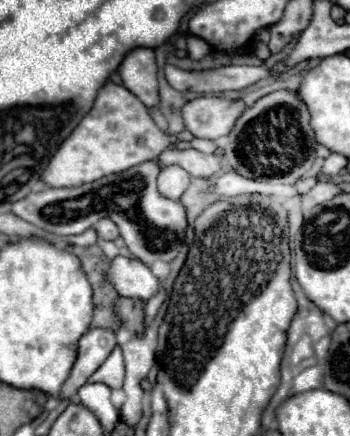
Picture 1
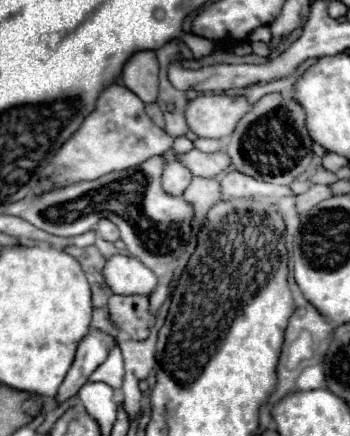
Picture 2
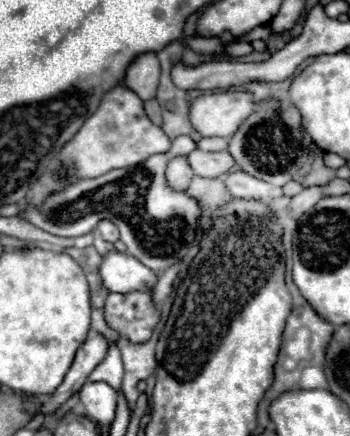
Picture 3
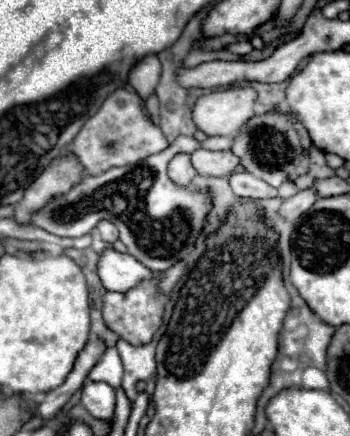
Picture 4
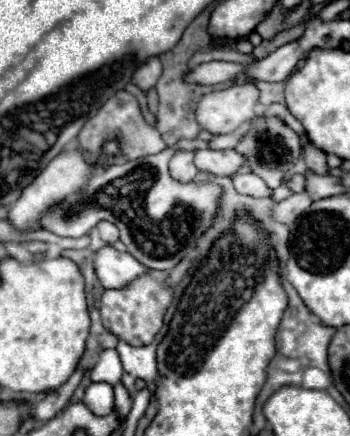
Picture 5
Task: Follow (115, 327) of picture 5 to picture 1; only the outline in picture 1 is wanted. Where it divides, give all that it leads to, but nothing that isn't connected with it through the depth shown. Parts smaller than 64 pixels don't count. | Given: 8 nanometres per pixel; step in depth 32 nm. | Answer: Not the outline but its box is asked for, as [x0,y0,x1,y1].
[116,298,144,334]

